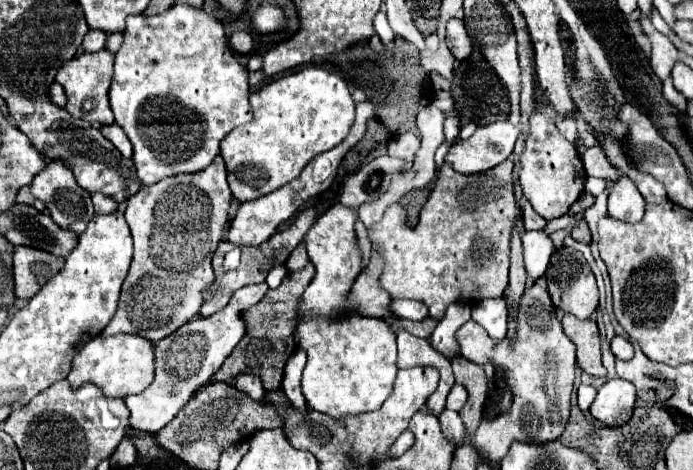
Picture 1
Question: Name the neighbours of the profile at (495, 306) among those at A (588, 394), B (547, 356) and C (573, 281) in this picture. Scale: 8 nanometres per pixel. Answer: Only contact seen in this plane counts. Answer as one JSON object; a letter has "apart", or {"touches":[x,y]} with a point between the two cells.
{"A":"apart","B":{"touches":[486,331]},"C":"apart"}

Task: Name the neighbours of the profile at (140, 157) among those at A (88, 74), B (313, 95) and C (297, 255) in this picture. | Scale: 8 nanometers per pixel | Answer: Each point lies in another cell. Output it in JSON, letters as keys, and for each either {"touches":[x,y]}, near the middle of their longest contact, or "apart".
{"A":{"touches":[109,89]},"B":{"touches":[239,125]},"C":"apart"}

